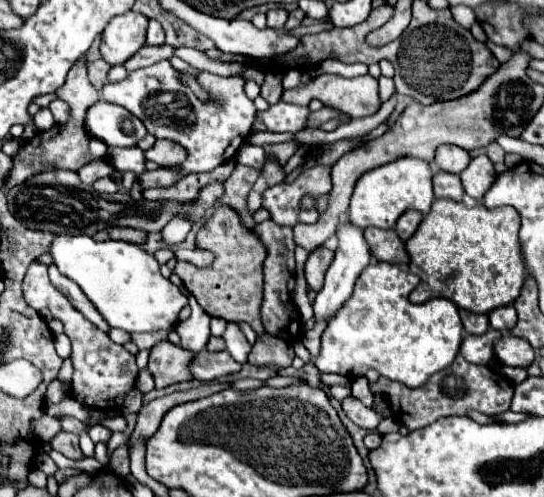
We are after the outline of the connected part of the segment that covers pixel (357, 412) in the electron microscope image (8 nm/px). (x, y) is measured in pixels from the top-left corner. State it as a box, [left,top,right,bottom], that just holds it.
[342,397,380,431]

